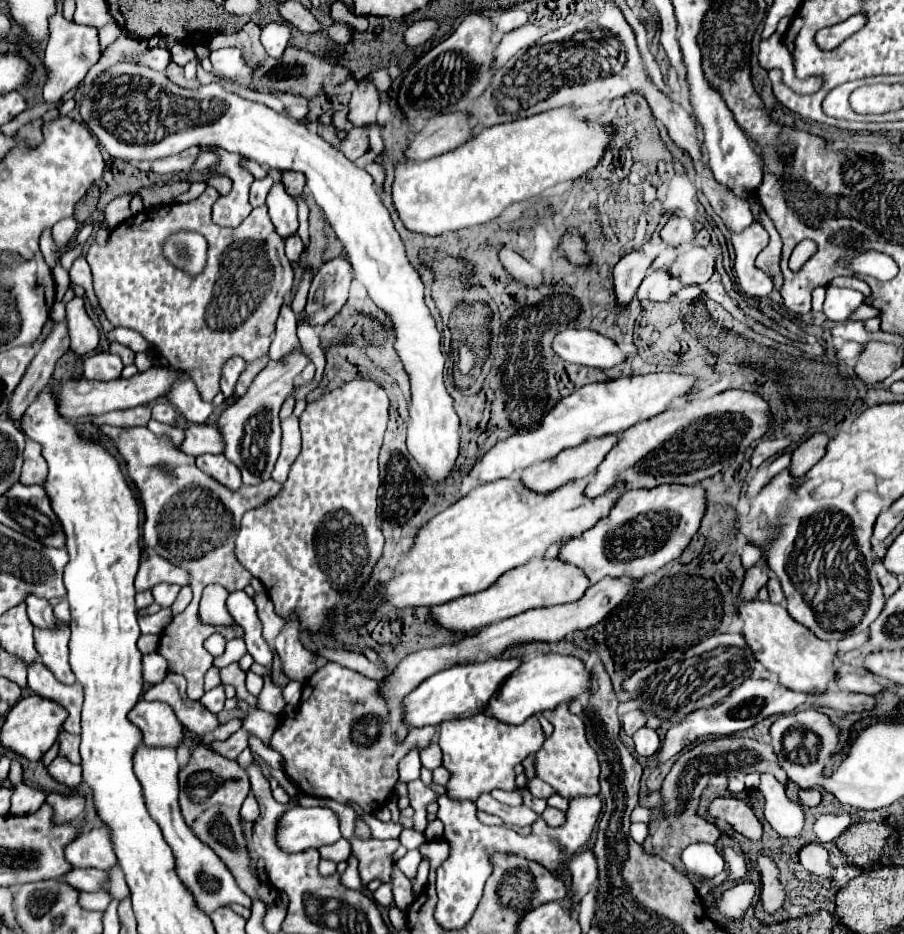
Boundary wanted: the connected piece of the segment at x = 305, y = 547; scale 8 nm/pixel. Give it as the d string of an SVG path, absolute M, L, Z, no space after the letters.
M369 379L349 381L319 401L307 403L301 415L303 449L289 471L289 479L273 503L243 515L235 547L237 559L265 585L279 617L285 621L297 617L299 631L323 633L333 607L351 607L361 599L361 591L383 555L385 539L377 523L377 489L381 485L377 457L387 429L387 409L387 393Z

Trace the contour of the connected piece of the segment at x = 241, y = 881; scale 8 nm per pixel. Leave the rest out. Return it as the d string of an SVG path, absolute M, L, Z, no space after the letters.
M193 747L187 767L179 773L179 787L181 787L179 791L181 815L189 825L189 829L223 859L227 869L233 873L237 885L251 899L259 897L265 903L273 903L277 899L277 893L265 891L259 885L257 875L251 871L251 855L249 855L249 847L243 835L243 825L239 815L241 803L249 793L249 777L239 767L239 763L225 759L221 755L215 755L209 747Z

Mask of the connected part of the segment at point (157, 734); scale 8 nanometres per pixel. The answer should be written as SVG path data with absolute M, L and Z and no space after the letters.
M141 699L129 715L129 721L143 733L143 743L149 747L171 745L177 747L183 739L183 725L167 703Z

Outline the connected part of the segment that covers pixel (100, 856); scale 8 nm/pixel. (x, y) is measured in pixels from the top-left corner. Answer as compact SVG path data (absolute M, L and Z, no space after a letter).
M109 827L91 829L83 833L71 847L67 847L67 861L73 867L95 867L95 869L111 869L117 865L111 831Z

